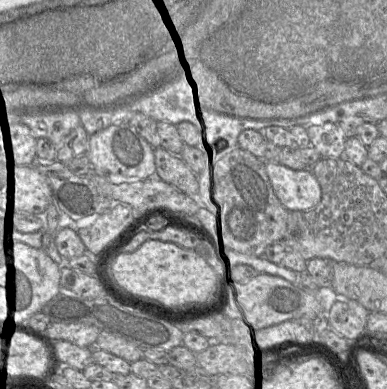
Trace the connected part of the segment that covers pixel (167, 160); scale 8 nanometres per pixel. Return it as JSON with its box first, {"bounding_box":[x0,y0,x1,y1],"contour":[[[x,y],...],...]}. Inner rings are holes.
{"bounding_box":[155,150,198,195],"contour":[[[155,150],[156,176],[187,195],[198,191],[198,180],[192,169],[179,156],[168,150]]]}

